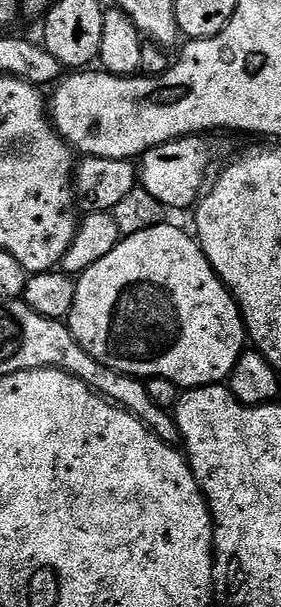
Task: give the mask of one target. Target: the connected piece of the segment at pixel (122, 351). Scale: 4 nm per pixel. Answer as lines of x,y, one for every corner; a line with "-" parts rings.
163,224
158,227
150,227
146,231
138,231
138,235
130,235
123,238
106,259
98,259
94,267
90,267
75,278
76,290
74,291
74,307
66,318
68,329
72,338
79,343
98,363
110,367
119,373
127,373
129,377
151,379
161,377
172,381
181,390
200,389
203,385
218,385
227,382
231,378
238,359
246,351
246,330
244,319
240,316
240,306
232,298
228,288
220,281
220,276
212,270
212,264
206,259
206,255
200,250
200,242
191,232
185,231
181,226

